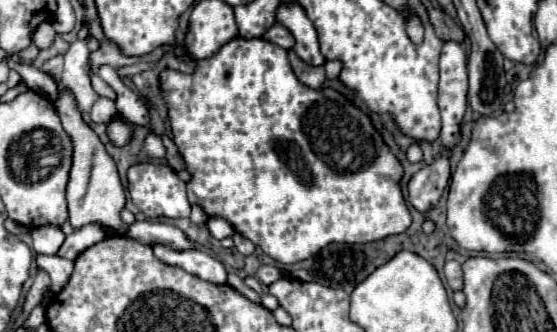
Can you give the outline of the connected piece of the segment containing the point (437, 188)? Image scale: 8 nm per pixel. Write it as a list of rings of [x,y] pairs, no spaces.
[[[440,155],[434,163],[420,169],[408,183],[410,203],[426,213],[442,195],[442,191],[448,187],[450,179],[450,161],[446,155]]]

